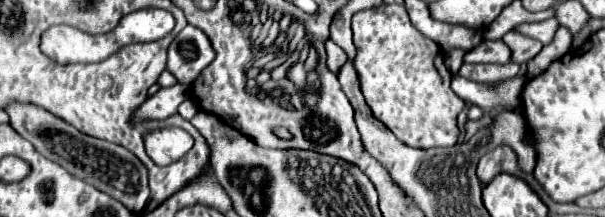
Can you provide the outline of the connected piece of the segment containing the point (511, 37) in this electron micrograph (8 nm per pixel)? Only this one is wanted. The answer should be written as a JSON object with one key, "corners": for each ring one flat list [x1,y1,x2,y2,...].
{"corners":[[516,29,508,31,502,41,512,49,512,61,514,63,524,63,524,61,530,61,532,57,536,56,543,45,534,39,518,33]]}

